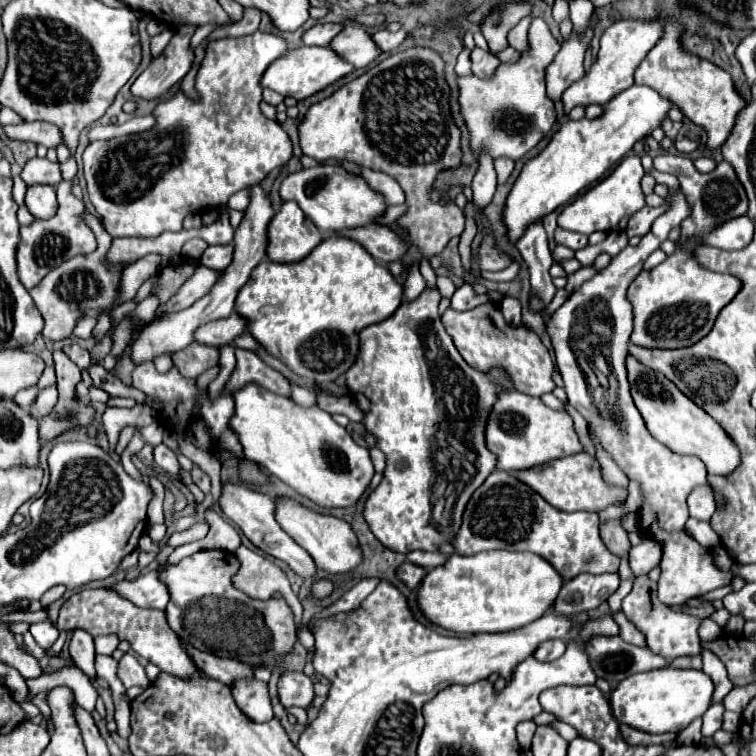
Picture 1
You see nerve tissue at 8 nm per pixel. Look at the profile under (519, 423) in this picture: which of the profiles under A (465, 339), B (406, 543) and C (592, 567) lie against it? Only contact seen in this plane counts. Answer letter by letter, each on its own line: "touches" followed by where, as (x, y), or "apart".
A: touches (527, 393)
B: touches (486, 426)
C: touches (505, 471)

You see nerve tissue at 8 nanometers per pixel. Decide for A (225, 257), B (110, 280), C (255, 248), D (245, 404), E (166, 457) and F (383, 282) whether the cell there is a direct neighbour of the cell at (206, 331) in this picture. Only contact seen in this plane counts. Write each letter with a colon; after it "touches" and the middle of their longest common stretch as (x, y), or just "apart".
A: apart
B: apart
C: touches (211, 321)
D: apart
E: apart
F: touches (244, 317)

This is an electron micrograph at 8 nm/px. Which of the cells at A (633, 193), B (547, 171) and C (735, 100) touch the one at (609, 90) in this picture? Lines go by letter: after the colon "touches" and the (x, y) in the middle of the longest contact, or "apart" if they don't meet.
A: apart
B: touches (618, 93)
C: touches (645, 55)

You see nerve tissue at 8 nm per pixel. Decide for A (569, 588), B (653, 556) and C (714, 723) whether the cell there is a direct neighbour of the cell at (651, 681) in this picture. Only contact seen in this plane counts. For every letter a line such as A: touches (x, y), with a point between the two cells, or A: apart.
A: apart
B: apart
C: touches (707, 710)

